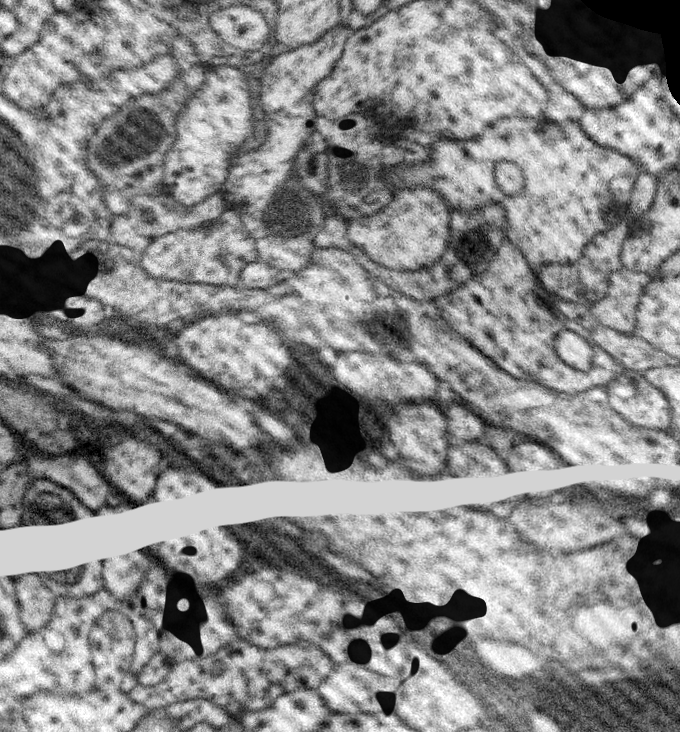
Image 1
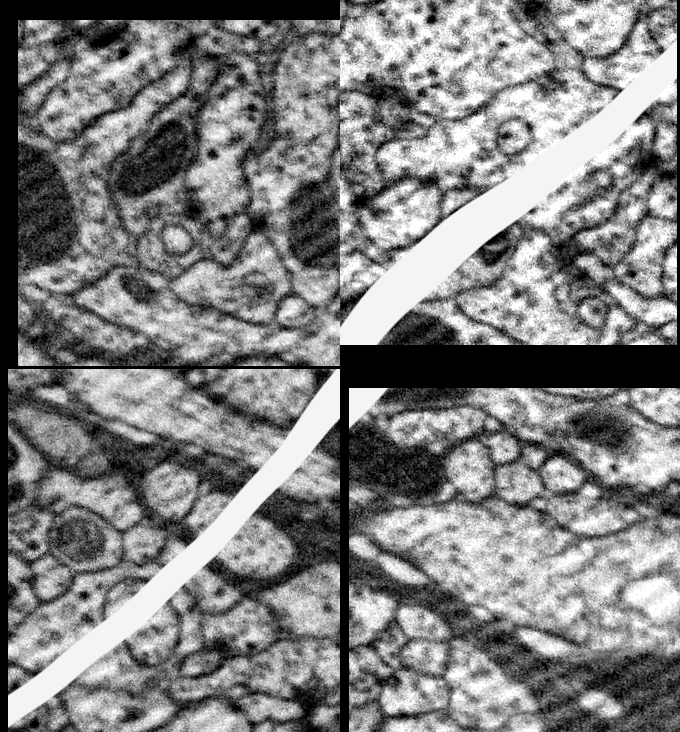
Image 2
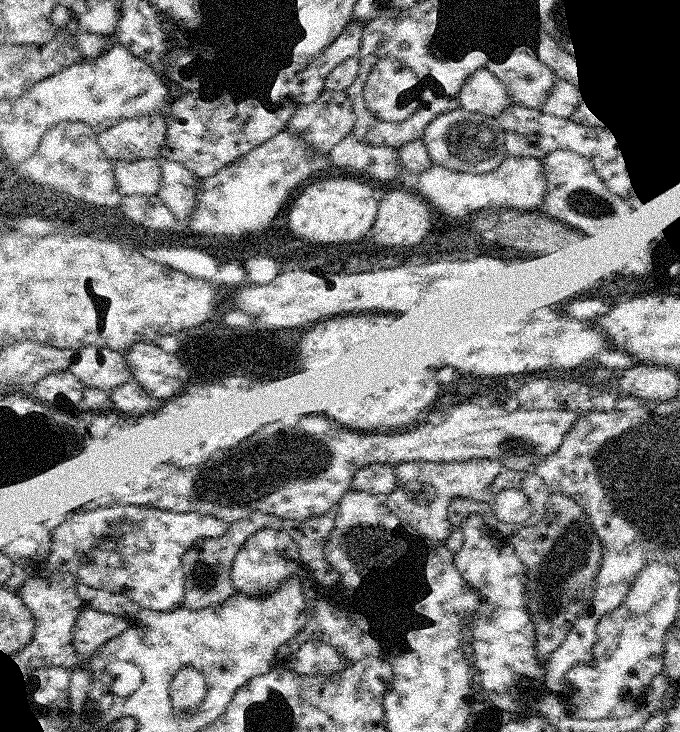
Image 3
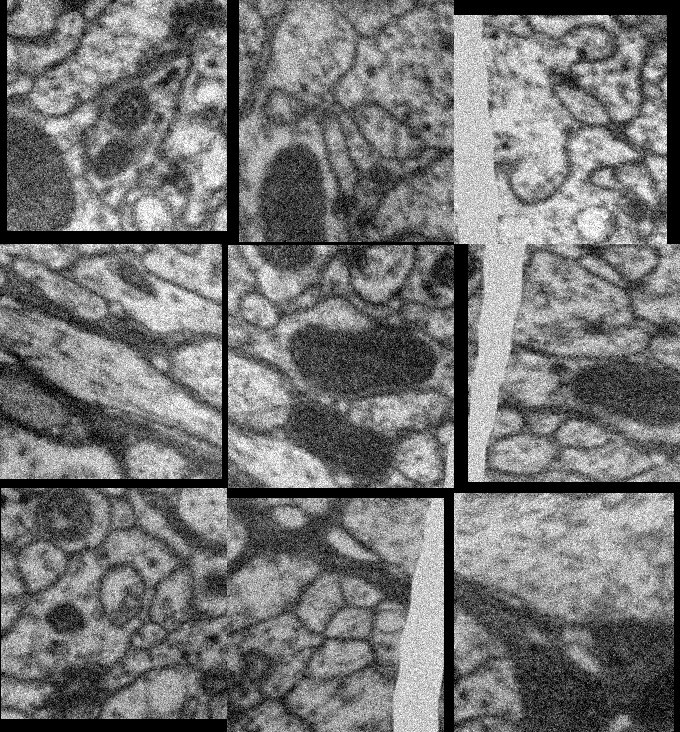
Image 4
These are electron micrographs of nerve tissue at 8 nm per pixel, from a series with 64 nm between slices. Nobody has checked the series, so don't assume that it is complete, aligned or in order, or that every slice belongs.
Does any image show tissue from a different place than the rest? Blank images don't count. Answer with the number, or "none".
none

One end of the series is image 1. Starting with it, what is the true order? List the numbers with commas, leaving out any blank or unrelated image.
1, 2, 3, 4

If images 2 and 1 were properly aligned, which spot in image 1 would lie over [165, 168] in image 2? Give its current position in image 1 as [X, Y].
[137, 150]

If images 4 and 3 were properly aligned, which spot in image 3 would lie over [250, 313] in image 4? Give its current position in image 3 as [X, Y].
[387, 473]

